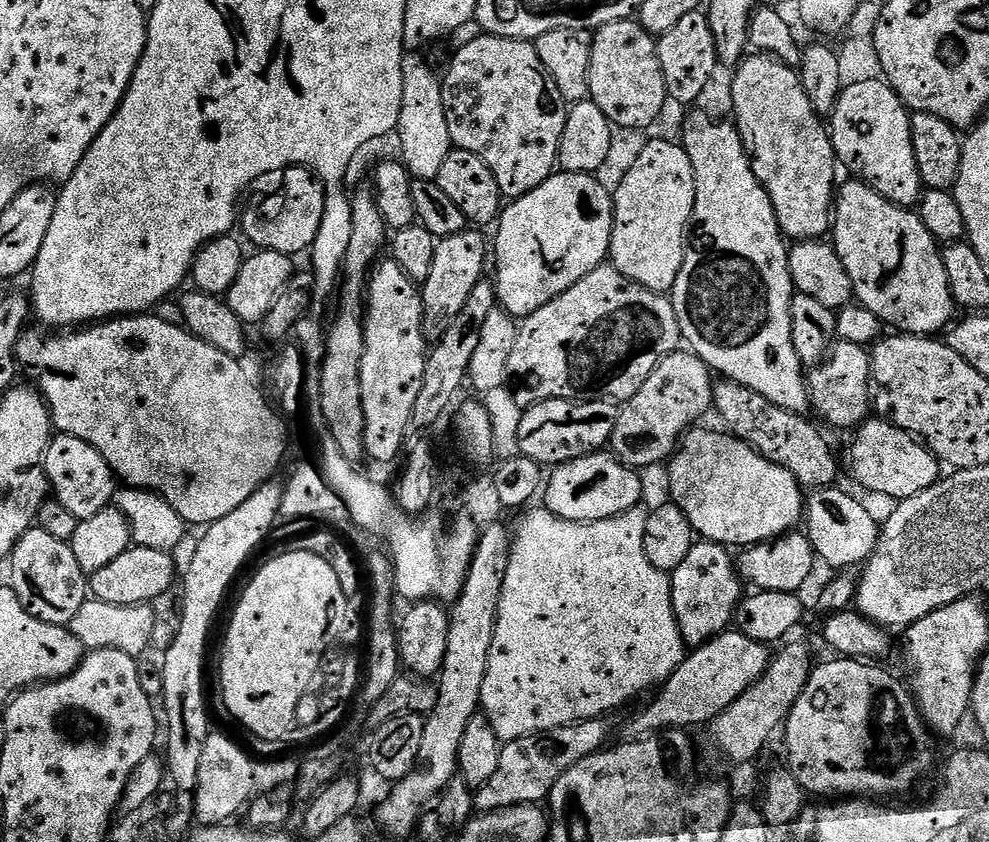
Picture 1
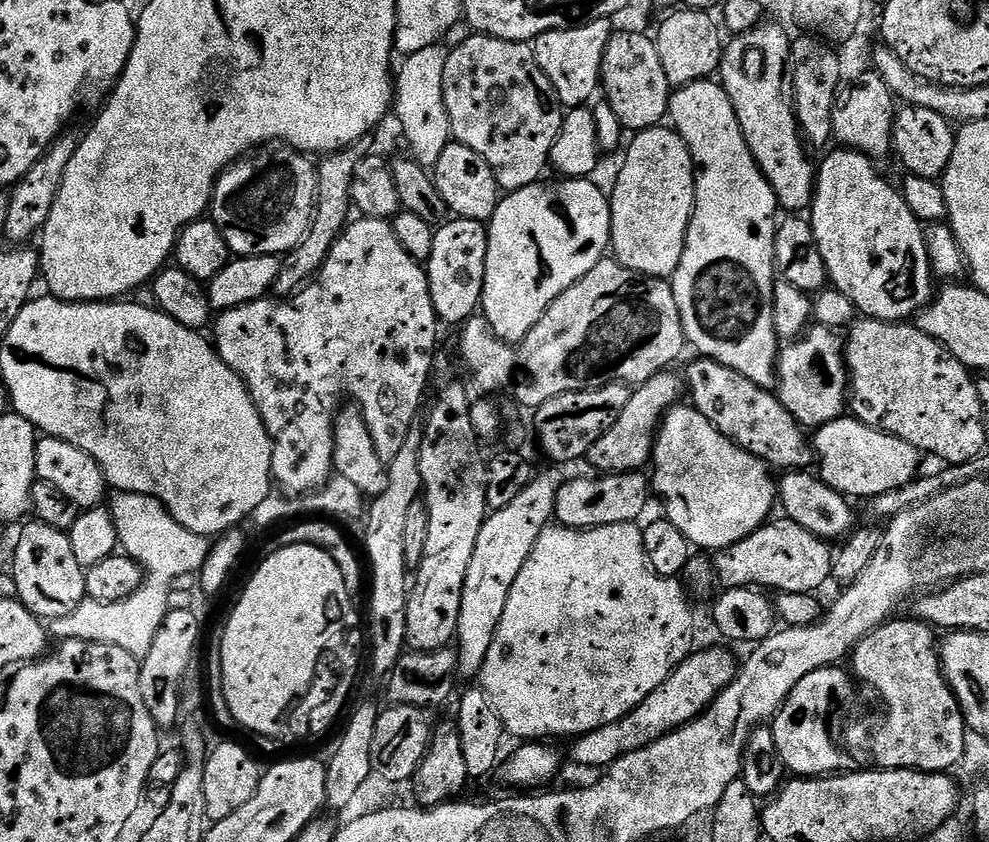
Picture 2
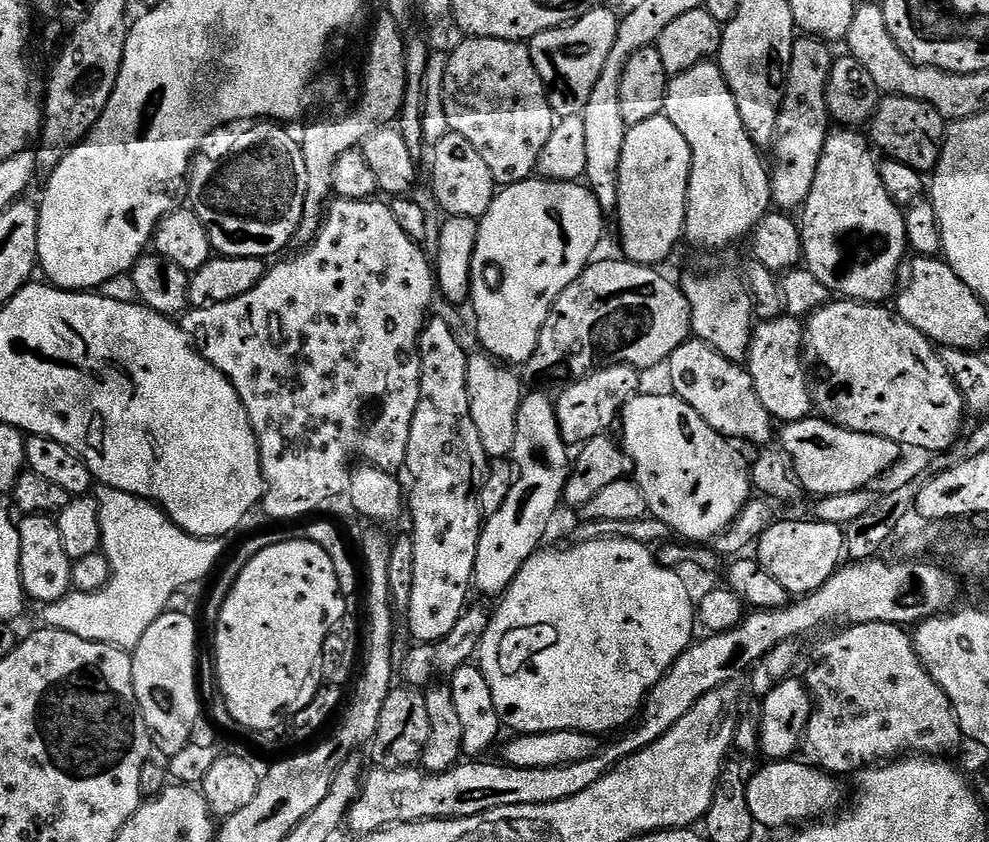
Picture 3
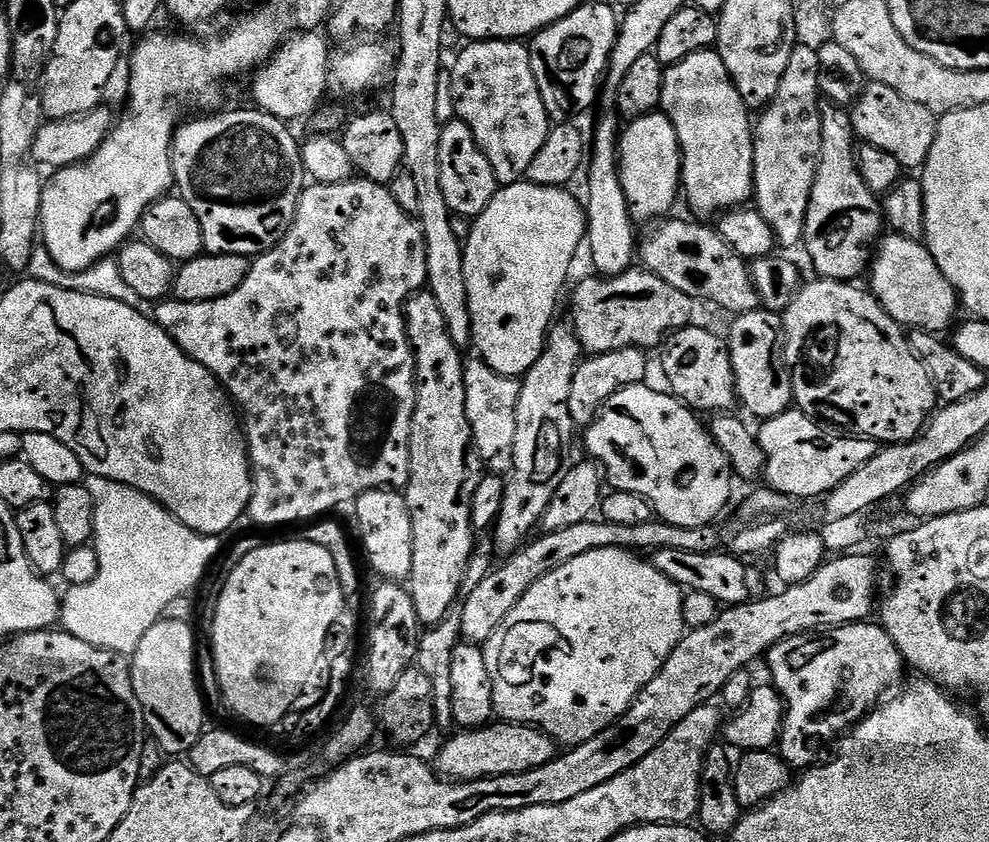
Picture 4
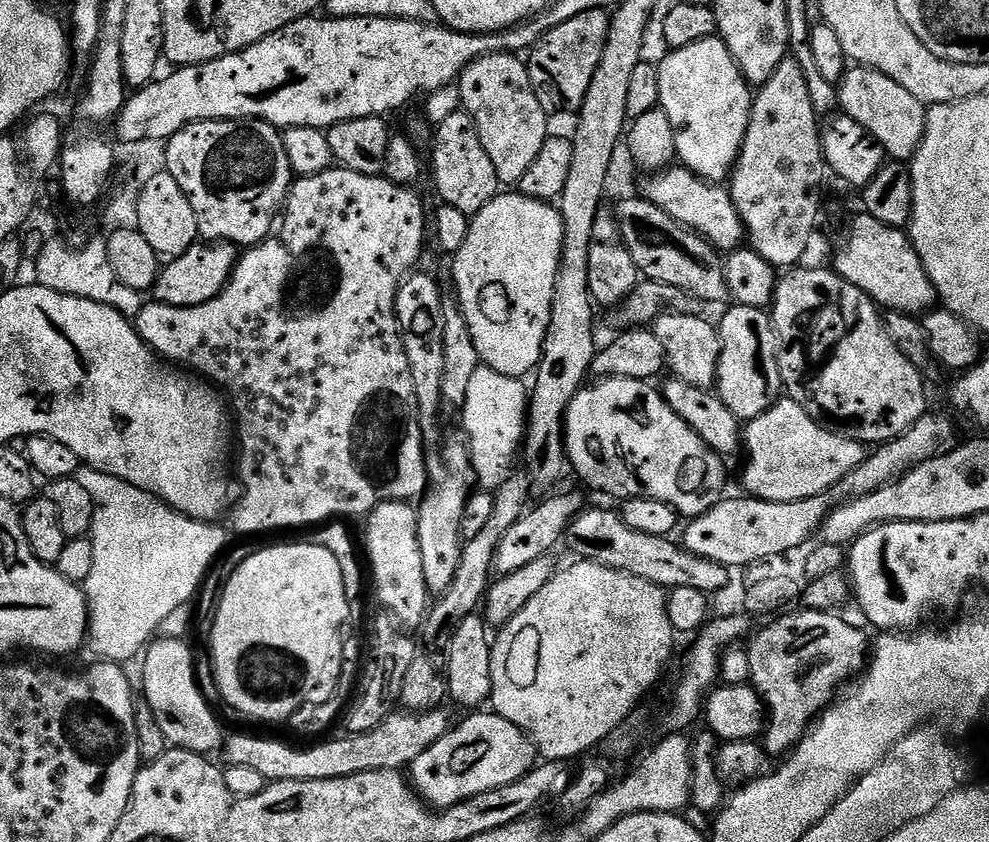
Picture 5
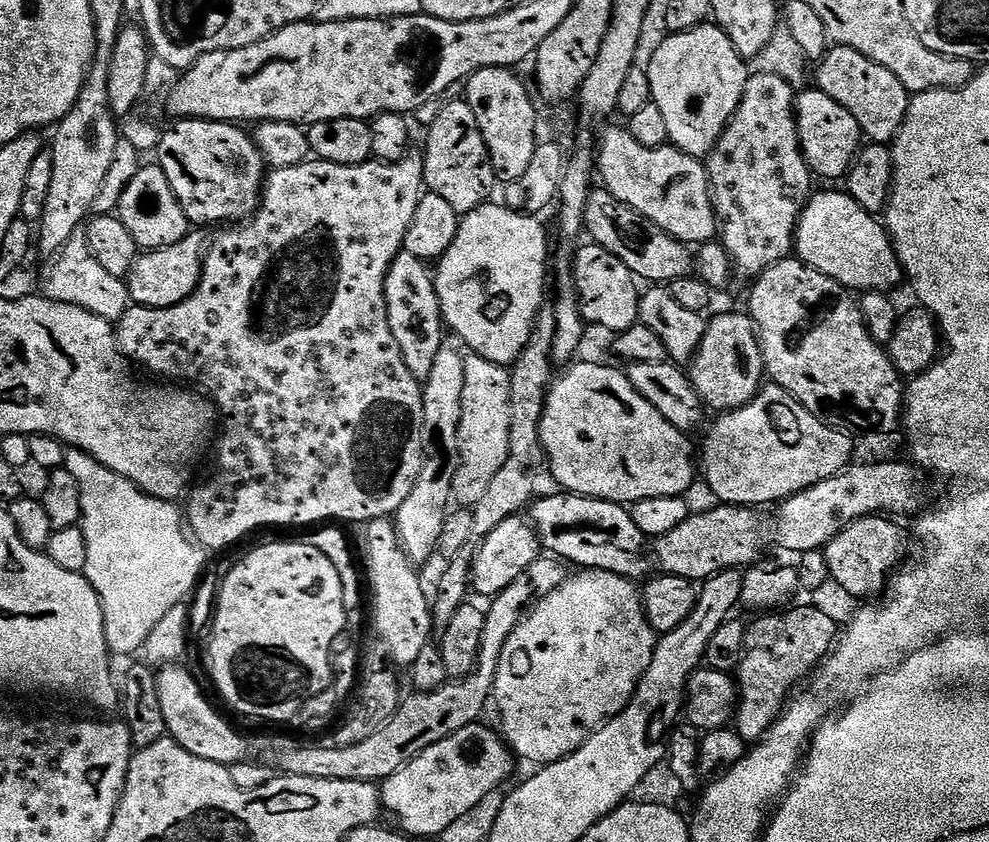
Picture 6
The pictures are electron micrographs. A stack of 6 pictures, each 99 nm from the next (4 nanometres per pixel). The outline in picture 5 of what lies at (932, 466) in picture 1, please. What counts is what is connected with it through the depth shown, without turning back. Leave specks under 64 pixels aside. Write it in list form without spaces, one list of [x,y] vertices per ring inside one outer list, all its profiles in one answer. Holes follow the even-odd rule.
[[[781,398],[762,415],[746,424],[748,465],[744,468],[744,488],[749,497],[770,502],[798,502],[823,496],[850,470],[862,463],[865,445],[822,425],[793,400]]]

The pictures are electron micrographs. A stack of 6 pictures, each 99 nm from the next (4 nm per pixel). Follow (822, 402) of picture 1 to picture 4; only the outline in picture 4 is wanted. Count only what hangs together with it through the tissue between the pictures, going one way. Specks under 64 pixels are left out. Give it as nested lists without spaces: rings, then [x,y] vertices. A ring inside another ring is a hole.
[[[757,310],[747,312],[735,317],[731,321],[732,329],[726,332],[730,358],[732,359],[732,369],[734,370],[734,382],[736,383],[736,398],[739,407],[745,408],[752,416],[757,416],[757,421],[763,422],[780,416],[793,407],[792,383],[787,371],[782,367],[782,320],[775,312],[765,312]]]

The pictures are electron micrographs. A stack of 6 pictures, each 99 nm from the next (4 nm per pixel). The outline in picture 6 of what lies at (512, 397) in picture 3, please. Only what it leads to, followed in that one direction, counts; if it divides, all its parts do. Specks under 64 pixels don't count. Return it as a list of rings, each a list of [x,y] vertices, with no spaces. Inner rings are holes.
[[[470,354],[465,357],[462,422],[459,428],[460,466],[455,475],[453,501],[462,508],[474,508],[509,456],[510,376],[507,367]]]

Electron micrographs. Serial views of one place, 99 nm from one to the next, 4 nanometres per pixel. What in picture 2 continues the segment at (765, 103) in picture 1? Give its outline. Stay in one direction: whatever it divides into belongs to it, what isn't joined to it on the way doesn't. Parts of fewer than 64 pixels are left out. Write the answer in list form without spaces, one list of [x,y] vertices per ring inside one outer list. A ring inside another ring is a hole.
[[[761,22],[748,32],[733,35],[731,39],[732,41],[727,41],[724,55],[720,57],[719,83],[723,84],[734,106],[734,114],[738,114],[738,126],[742,126],[746,146],[750,146],[750,154],[756,159],[756,165],[770,182],[777,205],[788,214],[803,213],[812,202],[816,188],[817,165],[814,162],[812,164],[811,158],[808,157],[809,149],[802,139],[800,124],[796,120],[796,103],[790,71],[792,40],[785,29],[775,22]]]

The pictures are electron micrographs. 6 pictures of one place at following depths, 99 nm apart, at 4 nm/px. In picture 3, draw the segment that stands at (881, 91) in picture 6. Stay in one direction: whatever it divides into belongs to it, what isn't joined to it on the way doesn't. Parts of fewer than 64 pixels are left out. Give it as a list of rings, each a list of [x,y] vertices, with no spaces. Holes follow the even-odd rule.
[[[885,95],[876,106],[876,113],[872,115],[870,121],[870,140],[877,149],[879,147],[884,151],[883,155],[890,160],[897,160],[922,174],[931,174],[935,172],[940,155],[944,149],[944,138],[946,135],[946,122],[934,106],[926,102],[918,102],[914,98],[902,98],[901,96]]]

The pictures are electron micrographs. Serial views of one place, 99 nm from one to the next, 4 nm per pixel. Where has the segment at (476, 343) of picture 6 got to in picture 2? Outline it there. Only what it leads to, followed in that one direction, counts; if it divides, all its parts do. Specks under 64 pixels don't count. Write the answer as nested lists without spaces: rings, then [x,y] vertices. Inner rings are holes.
[[[564,178],[559,182],[561,184],[558,185],[557,188],[552,184],[537,182],[517,192],[507,193],[507,195],[501,199],[500,205],[494,210],[491,220],[487,221],[488,249],[486,250],[486,282],[482,290],[480,308],[482,309],[483,319],[487,321],[489,327],[492,328],[492,332],[497,339],[513,346],[519,345],[520,341],[526,338],[526,334],[530,334],[530,330],[534,330],[534,326],[540,321],[544,311],[546,311],[560,295],[566,290],[570,290],[570,286],[574,286],[574,282],[578,282],[583,276],[590,274],[590,270],[594,270],[594,266],[598,266],[598,262],[605,259],[606,253],[609,251],[612,243],[612,206],[605,189],[603,192],[598,185],[591,184],[593,181],[588,178],[583,180]]]

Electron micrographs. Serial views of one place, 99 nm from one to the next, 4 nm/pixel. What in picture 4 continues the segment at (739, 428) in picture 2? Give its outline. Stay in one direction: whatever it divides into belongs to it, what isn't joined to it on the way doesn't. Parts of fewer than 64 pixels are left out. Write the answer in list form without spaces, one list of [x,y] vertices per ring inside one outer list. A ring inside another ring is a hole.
[[[689,326],[671,333],[662,345],[664,353],[660,364],[671,395],[687,404],[697,414],[719,414],[732,412],[737,407],[736,383],[728,341],[723,335],[711,332],[708,328]]]

